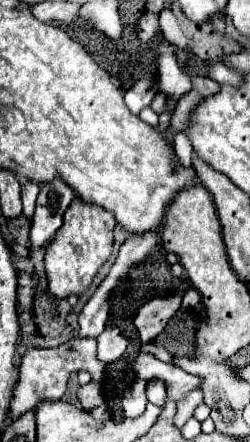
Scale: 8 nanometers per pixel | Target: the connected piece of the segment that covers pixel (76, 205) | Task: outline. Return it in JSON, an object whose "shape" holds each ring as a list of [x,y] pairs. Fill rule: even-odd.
{"shape":[[[74,198],[70,208],[64,214],[64,224],[56,232],[54,240],[46,248],[46,276],[48,276],[48,290],[56,298],[68,298],[70,294],[84,294],[90,286],[94,276],[100,272],[100,268],[108,262],[112,254],[112,242],[114,242],[114,214],[102,206],[90,206],[82,204],[82,200]]]}

